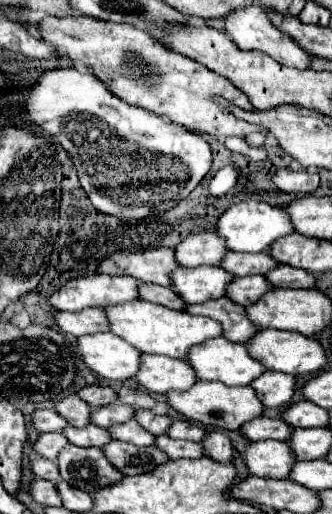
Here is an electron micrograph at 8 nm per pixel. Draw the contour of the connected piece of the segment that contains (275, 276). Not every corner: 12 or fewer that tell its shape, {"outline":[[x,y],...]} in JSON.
{"outline":[[292,266],[266,272],[272,288],[312,288],[314,274]]}

